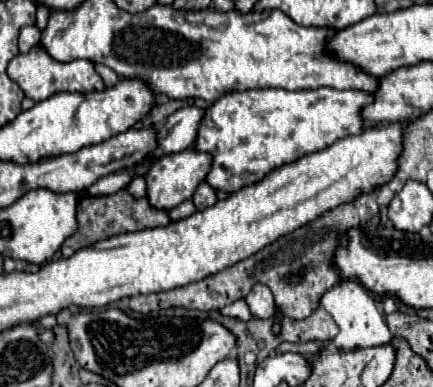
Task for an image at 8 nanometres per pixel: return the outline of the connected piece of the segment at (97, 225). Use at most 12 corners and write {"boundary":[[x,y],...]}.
{"boundary":[[128,191],[78,201],[62,255],[102,239],[164,227],[166,211]]}

